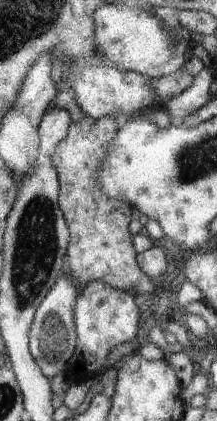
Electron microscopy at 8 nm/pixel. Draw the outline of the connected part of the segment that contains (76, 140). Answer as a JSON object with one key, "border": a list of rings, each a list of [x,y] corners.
{"border":[[[83,114],[80,121],[71,121],[64,140],[61,140],[53,150],[52,166],[56,171],[58,181],[58,196],[56,199],[62,218],[68,231],[66,247],[67,266],[71,271],[73,282],[79,280],[81,286],[92,281],[100,281],[123,293],[130,293],[132,297],[153,293],[156,282],[149,279],[140,269],[132,250],[131,234],[128,224],[131,221],[130,208],[117,199],[106,198],[96,182],[96,172],[100,168],[102,155],[106,145],[114,138],[118,122],[113,117],[91,119]]]}

